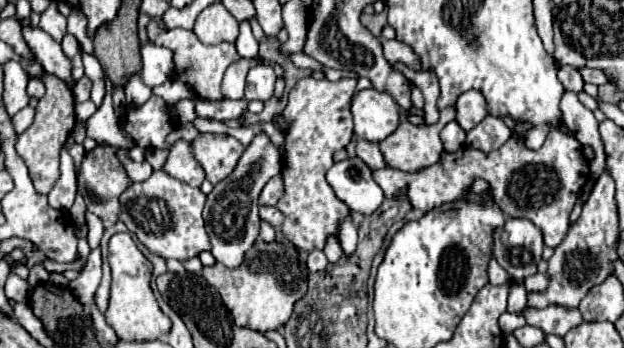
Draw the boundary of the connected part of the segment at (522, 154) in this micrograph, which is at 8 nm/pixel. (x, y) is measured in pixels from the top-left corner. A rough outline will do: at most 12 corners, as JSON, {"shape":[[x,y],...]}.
{"shape":[[525,121],[497,151],[461,147],[419,173],[375,169],[385,197],[425,213],[475,177],[507,217],[557,247],[589,177],[581,143]]}

